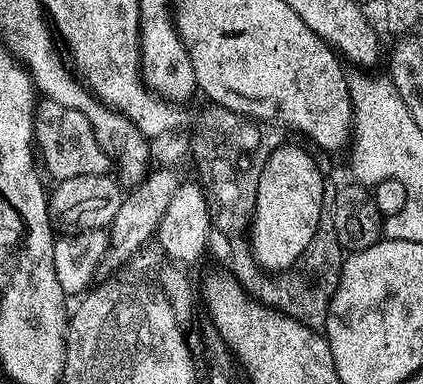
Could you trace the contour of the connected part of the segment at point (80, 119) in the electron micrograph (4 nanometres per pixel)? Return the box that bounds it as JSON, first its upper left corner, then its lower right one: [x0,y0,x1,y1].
[35,101,113,179]

